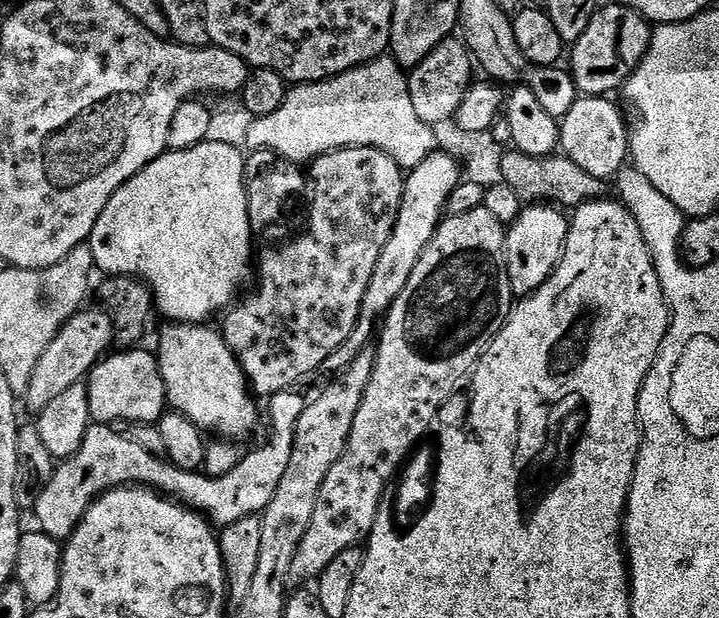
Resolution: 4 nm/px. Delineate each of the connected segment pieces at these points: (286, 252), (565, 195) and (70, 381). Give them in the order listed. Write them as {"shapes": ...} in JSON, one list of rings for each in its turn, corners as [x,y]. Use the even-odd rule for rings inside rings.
{"shapes":[[[[336,148],[317,156],[310,167],[312,209],[308,212],[308,229],[285,248],[266,253],[260,260],[260,277],[254,287],[223,313],[226,346],[236,356],[244,380],[257,397],[271,398],[275,392],[289,391],[319,364],[327,365],[329,356],[352,333],[405,180],[394,158],[377,148]],[[262,288],[304,288],[304,294],[262,294],[262,320],[258,320],[258,312],[250,310],[248,302],[258,298]]],[[[508,150],[498,161],[502,183],[509,187],[521,202],[547,202],[552,206],[563,206],[572,210],[605,195],[605,181],[594,178],[594,174],[586,174],[586,170],[574,166],[574,162],[570,162],[570,158],[563,154],[531,156]]],[[[88,306],[73,314],[38,358],[26,393],[32,414],[42,411],[58,394],[62,394],[62,390],[77,387],[91,372],[92,366],[109,351],[108,343],[114,335],[113,318],[103,307],[97,307]]]]}

